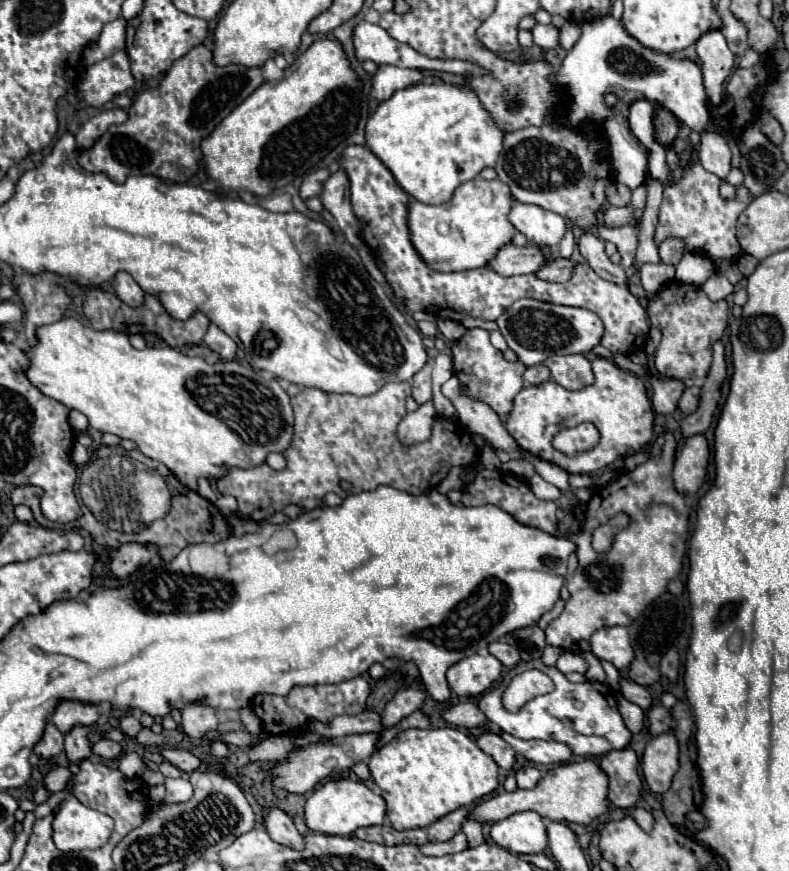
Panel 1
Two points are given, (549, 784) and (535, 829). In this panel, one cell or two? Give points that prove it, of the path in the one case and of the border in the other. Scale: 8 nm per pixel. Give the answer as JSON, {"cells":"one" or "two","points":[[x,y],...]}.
{"cells":"two","points":[[490,825],[491,822],[507,819],[510,815],[514,815],[514,813],[526,811],[535,811],[540,817],[545,818],[546,821]]}

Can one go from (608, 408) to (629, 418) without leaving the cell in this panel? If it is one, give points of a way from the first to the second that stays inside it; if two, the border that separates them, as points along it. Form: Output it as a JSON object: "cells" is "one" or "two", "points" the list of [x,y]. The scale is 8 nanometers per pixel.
{"cells":"one","points":[[626,414]]}

